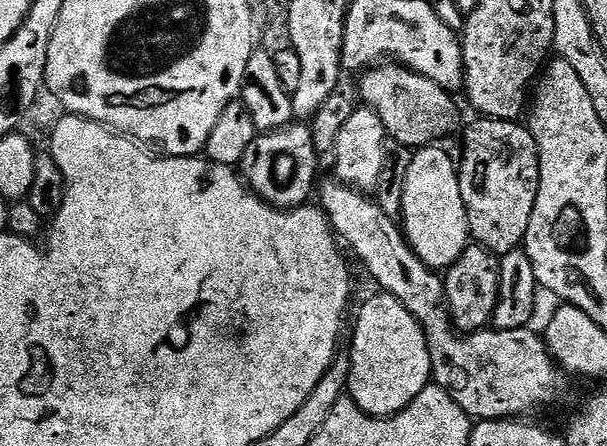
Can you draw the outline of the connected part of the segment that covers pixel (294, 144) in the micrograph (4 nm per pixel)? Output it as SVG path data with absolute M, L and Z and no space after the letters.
M291 124L280 130L259 133L254 142L248 144L246 158L248 161L245 163L244 178L249 189L274 209L293 210L311 201L320 171L314 147L314 132L309 125Z

